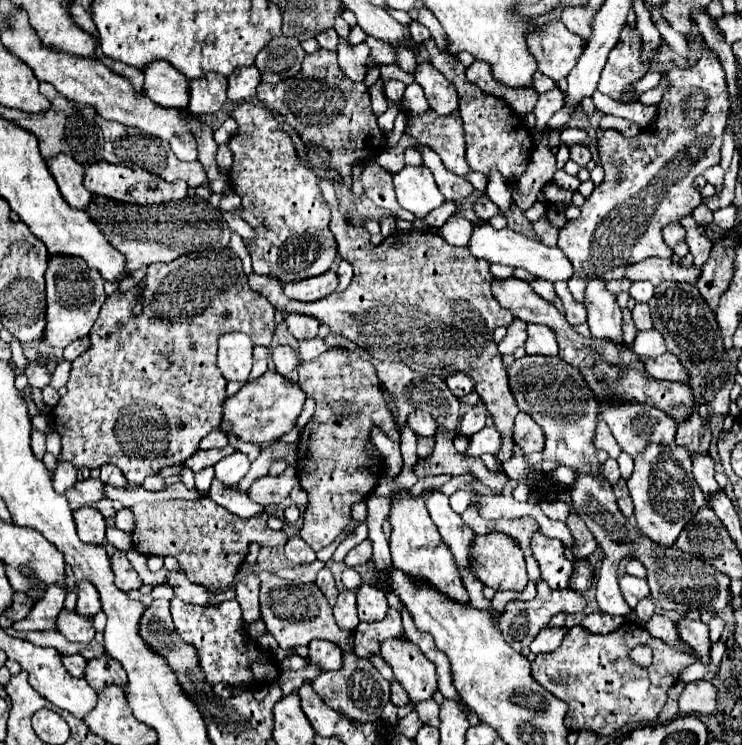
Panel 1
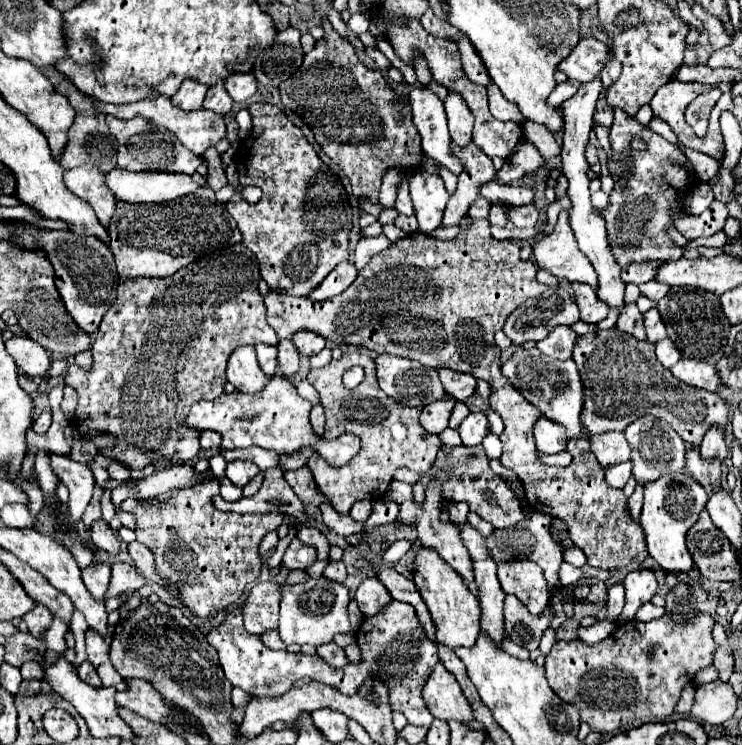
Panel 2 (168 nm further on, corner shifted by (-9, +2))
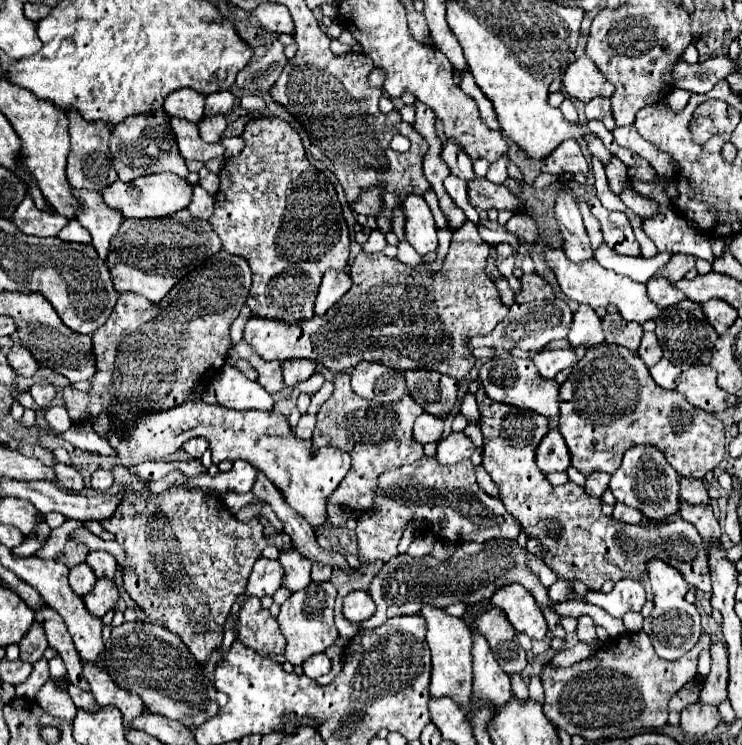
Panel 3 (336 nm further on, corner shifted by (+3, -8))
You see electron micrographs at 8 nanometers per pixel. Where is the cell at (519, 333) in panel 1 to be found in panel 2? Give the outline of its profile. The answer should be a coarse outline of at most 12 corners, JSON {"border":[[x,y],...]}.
{"border":[[562,288],[528,298],[508,316],[512,344],[542,340],[558,324],[578,322]]}

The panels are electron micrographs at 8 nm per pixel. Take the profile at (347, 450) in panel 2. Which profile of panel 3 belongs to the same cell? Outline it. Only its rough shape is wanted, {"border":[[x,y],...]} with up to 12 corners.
{"border":[[190,400],[86,422],[118,458],[166,458],[210,442],[214,464],[248,460],[310,526],[350,456],[292,434],[274,410]]}

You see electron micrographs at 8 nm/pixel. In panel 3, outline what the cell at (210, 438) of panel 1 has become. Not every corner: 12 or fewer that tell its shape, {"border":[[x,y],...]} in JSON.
{"border":[[192,438],[182,450],[192,458],[200,458],[208,450],[204,438]]}

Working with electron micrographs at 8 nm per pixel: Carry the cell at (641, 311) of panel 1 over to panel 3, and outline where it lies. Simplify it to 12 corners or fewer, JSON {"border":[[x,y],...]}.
{"border":[[644,332],[638,354],[648,368],[662,358],[654,332]]}

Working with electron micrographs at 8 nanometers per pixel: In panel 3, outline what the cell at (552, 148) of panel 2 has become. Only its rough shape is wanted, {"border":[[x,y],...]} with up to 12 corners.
{"border":[[576,140],[562,142],[544,162],[546,174],[588,174]]}

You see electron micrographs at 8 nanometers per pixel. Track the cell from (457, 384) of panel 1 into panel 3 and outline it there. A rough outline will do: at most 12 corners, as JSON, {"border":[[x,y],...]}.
{"border":[[406,370],[408,394],[436,418],[450,414],[458,394],[454,378]]}

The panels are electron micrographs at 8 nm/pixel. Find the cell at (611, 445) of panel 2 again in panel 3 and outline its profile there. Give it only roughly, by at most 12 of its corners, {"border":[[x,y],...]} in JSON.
{"border":[[604,472],[588,476],[586,492],[602,498],[610,476]]}

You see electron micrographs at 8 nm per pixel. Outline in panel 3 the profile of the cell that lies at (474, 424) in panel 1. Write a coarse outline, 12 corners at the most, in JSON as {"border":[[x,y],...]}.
{"border":[[462,432],[442,438],[438,464],[456,464],[474,454],[474,444]]}

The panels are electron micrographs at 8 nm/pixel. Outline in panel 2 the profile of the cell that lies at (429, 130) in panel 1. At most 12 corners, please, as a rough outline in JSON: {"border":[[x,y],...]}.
{"border":[[474,142],[456,146],[464,174],[448,200],[442,226],[458,226],[478,188],[496,174]]}

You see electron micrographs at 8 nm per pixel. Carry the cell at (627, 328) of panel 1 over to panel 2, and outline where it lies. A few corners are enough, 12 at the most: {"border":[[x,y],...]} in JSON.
{"border":[[626,304],[616,326],[618,330],[646,340],[636,304]]}

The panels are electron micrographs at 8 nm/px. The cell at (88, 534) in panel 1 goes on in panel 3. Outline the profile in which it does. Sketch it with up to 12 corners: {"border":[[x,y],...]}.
{"border":[[90,552],[86,562],[96,578],[110,578],[118,562],[108,552]]}

